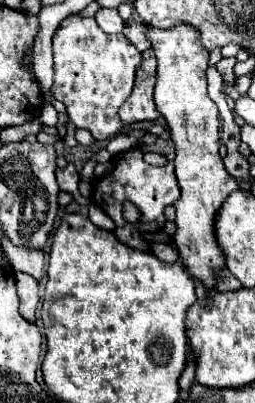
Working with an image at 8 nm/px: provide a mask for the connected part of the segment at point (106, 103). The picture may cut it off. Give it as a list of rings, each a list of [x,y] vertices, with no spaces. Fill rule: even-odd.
[[[68,16],[56,30],[54,50],[54,98],[66,104],[70,120],[76,128],[86,128],[96,140],[112,138],[120,132],[120,104],[130,96],[134,72],[142,62],[142,54],[126,36],[110,36],[102,32],[94,20]]]

